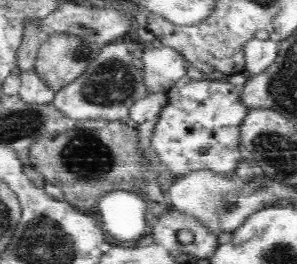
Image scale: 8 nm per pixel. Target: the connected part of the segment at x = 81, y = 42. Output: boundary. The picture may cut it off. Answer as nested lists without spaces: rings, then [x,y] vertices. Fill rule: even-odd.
[[[52,32],[41,42],[33,69],[50,88],[58,91],[80,77],[103,47],[84,37]]]

